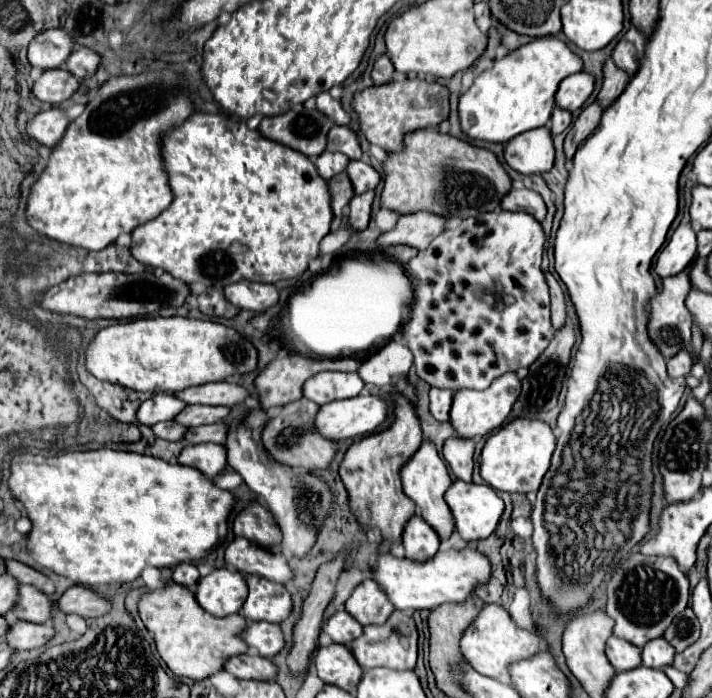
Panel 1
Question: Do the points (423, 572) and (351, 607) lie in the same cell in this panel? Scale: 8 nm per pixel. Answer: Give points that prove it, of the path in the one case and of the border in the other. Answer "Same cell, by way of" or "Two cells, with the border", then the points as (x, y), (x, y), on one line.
Two cells, with the border (375, 579), (375, 582), (378, 582), (379, 586), (387, 593), (387, 598), (390, 598), (390, 601), (393, 603), (393, 606), (397, 610)

